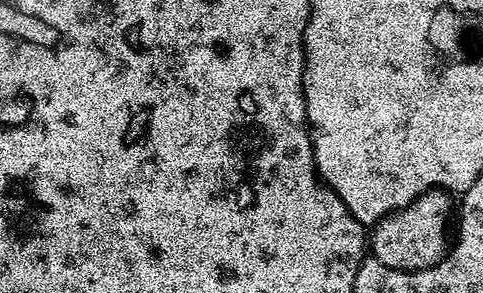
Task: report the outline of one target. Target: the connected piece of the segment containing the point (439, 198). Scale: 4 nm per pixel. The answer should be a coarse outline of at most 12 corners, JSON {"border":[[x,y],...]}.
{"border":[[427,189],[381,218],[372,257],[419,272],[447,252],[452,195]]}

